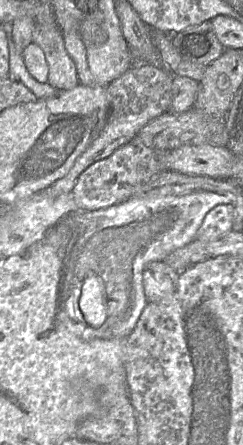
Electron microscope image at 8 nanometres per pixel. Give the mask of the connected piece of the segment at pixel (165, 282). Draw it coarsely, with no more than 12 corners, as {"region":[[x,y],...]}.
{"region":[[162,261],[143,272],[148,302],[172,295],[179,273]]}

